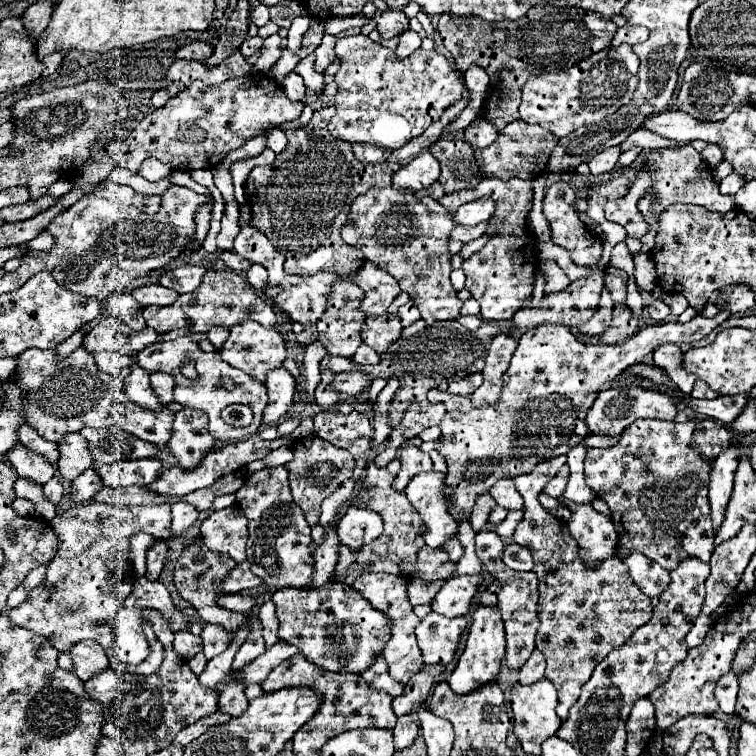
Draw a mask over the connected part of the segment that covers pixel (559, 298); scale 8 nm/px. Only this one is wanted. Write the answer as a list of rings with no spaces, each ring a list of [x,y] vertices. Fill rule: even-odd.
[[[593,273],[585,279],[577,279],[565,291],[546,294],[539,307],[519,309],[519,313],[515,313],[515,317],[513,317],[513,323],[515,323],[515,327],[521,327],[521,329],[537,327],[541,323],[563,323],[565,327],[583,325],[597,311],[601,289],[603,289],[603,273]]]

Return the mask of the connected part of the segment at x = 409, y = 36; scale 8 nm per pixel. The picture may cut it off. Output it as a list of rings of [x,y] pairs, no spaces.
[[[405,31],[399,37],[399,45],[395,49],[395,55],[397,55],[397,59],[403,59],[403,57],[409,57],[411,53],[415,53],[419,47],[421,47],[421,37],[415,31]]]

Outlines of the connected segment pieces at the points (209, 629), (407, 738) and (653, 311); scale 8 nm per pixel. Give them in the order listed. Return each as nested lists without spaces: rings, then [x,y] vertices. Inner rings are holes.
[[[205,625],[201,637],[205,643],[203,653],[207,659],[217,657],[219,653],[223,653],[233,643],[233,635],[227,629],[223,629],[221,625]]]
[[[401,715],[397,719],[397,725],[395,725],[393,733],[395,733],[395,749],[405,749],[419,735],[417,717],[415,715]]]
[[[653,301],[651,305],[649,305],[649,317],[651,319],[655,319],[655,321],[665,321],[665,319],[669,319],[669,307],[663,303],[663,301]]]

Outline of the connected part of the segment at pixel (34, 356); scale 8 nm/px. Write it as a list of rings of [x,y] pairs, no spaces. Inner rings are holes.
[[[81,347],[67,357],[67,361],[59,361],[53,351],[27,349],[19,355],[19,365],[13,377],[25,389],[25,413],[29,425],[47,441],[59,443],[63,435],[81,431],[83,427],[101,429],[111,425],[157,447],[165,447],[171,439],[173,413],[169,409],[151,411],[131,403],[127,393],[123,393],[123,379],[99,371],[93,357]]]

